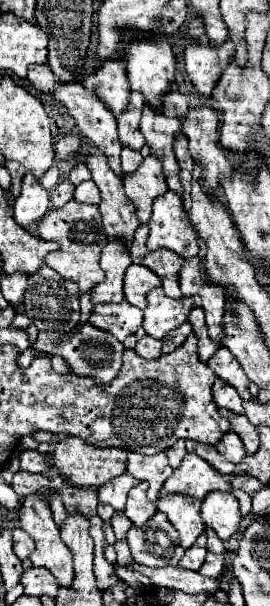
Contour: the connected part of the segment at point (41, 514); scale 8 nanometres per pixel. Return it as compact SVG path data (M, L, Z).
M23 497L23 507L19 513L21 529L25 529L37 545L29 557L31 563L47 567L61 587L69 587L73 583L71 551L59 535L59 527L53 521L49 503L39 497Z

